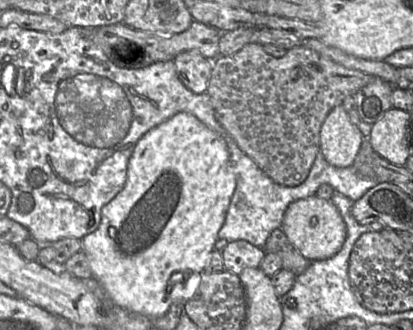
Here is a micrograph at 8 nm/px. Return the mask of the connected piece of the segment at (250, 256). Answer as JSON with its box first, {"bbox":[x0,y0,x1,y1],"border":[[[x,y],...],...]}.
{"bbox":[222,240,265,274],"border":[[[244,240],[229,242],[222,250],[226,271],[241,274],[244,268],[258,268],[265,256],[265,250]]]}

